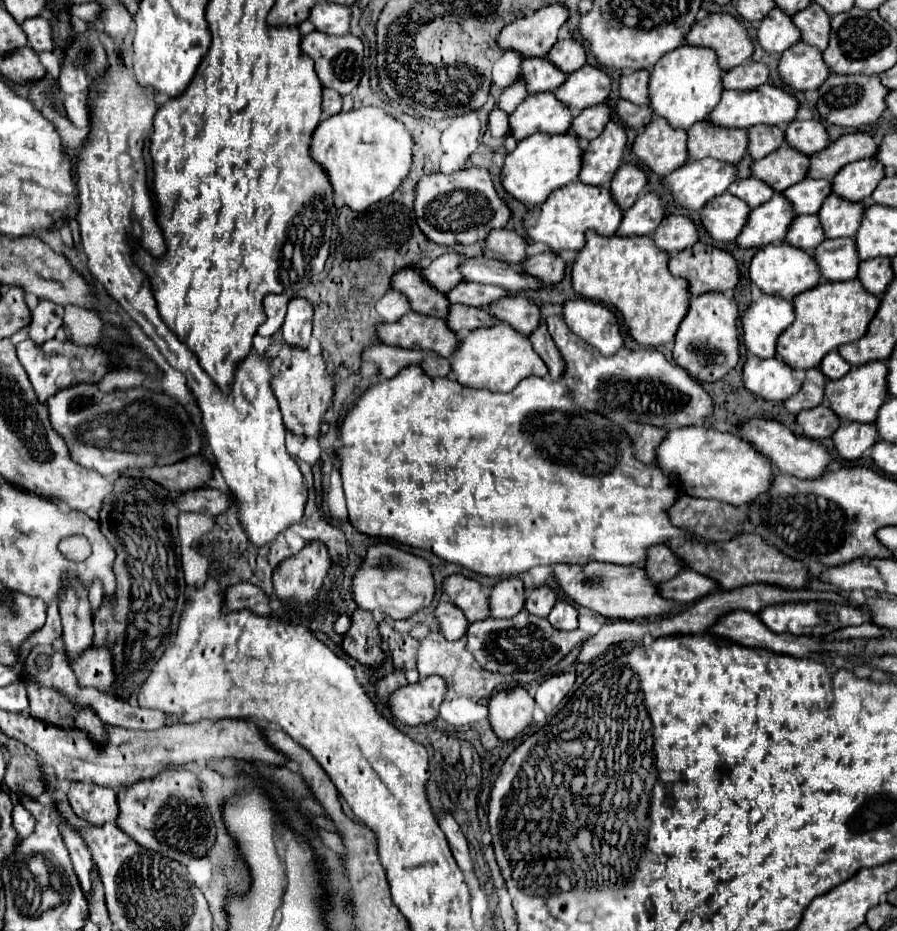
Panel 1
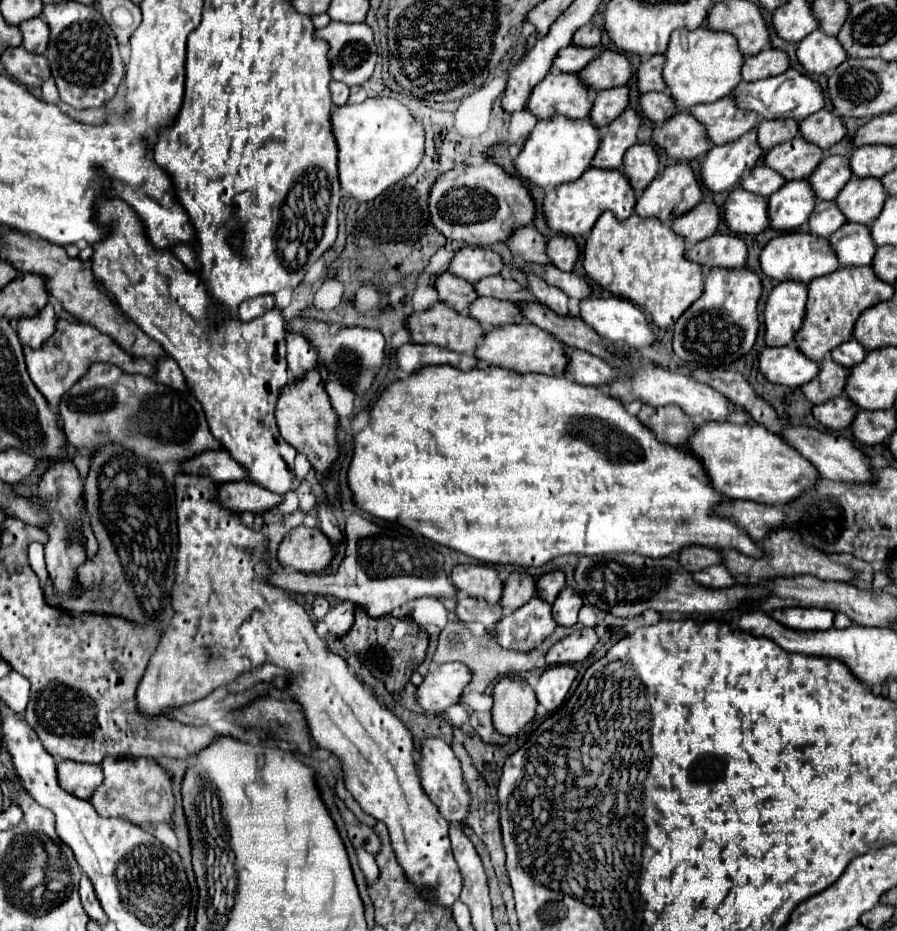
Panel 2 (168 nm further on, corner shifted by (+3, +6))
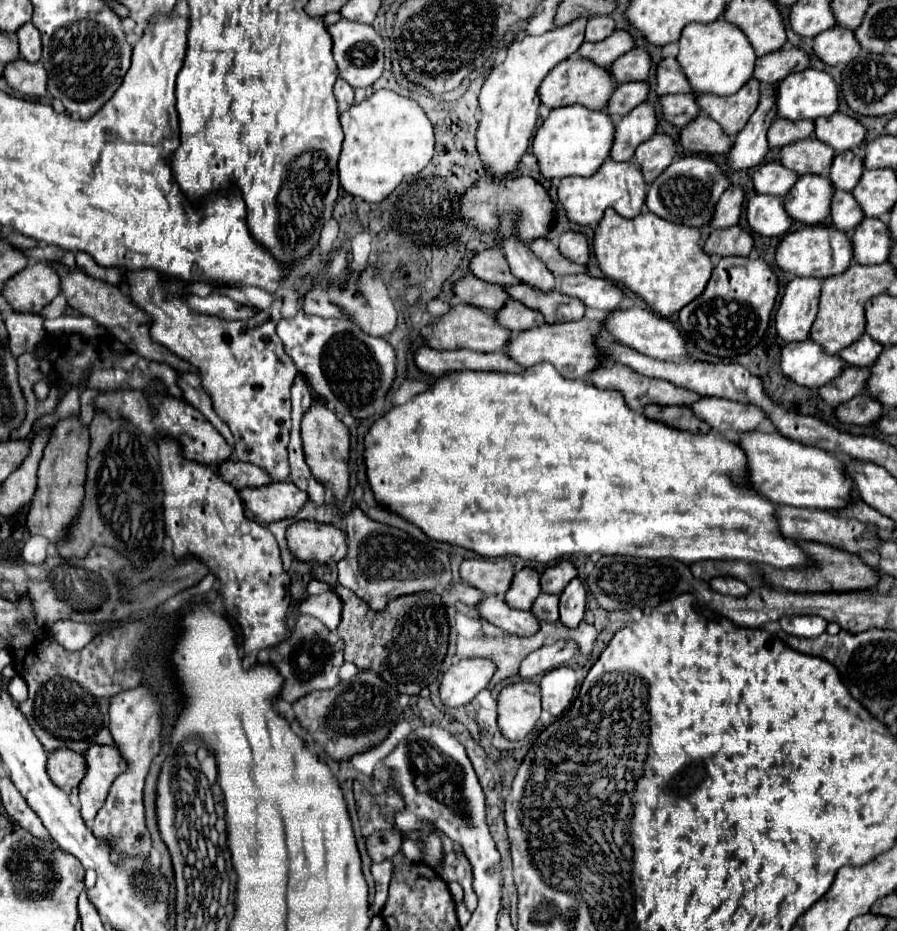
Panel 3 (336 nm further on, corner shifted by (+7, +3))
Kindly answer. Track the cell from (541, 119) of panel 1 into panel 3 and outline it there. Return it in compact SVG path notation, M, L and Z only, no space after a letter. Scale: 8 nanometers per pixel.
M581 57L565 59L557 67L553 67L547 79L543 79L543 83L539 85L539 99L543 105L551 109L565 107L565 105L583 105L591 111L603 111L607 107L611 93L613 93L613 85L611 85L611 75L607 73L607 69L597 67L591 61Z

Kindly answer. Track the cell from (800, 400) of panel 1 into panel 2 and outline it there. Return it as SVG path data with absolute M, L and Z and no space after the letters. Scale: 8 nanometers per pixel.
M823 360L819 376L815 376L815 380L811 380L809 384L803 386L803 394L813 404L823 404L823 402L843 394L847 378L849 378L849 370L843 370L841 364Z

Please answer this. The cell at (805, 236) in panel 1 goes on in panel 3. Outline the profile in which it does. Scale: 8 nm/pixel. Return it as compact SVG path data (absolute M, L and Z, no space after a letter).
M835 191L831 201L831 225L847 233L855 225L859 225L861 219L863 219L863 213L859 211L859 205L855 203L855 199L851 199L851 193Z

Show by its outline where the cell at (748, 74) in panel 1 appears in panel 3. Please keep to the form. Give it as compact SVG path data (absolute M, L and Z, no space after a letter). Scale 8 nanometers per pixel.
M779 49L767 53L765 57L757 57L753 77L761 81L761 85L775 85L785 75L795 71L803 71L809 67L809 57L801 49Z

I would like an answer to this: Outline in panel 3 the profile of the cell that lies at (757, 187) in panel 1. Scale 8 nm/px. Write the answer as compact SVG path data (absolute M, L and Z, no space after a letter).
M779 161L765 163L765 165L757 167L753 173L755 191L763 193L763 195L783 197L789 191L789 187L795 185L795 181L797 181L797 177L793 175L793 171L787 171Z

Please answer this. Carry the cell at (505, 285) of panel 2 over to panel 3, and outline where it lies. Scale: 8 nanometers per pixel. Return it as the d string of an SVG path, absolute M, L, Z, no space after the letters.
M519 283L513 287L505 287L505 293L511 299L521 301L529 309L543 313L545 323L549 323L549 325L565 323L565 321L579 321L585 311L585 305L579 303L579 299L563 295L559 291L551 291L551 295L543 295L541 291L535 291L531 287L525 287L523 283Z

